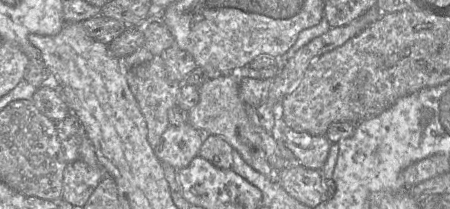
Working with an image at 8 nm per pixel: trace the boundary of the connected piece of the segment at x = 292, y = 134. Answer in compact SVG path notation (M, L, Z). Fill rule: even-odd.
M279 128L276 134L293 153L297 164L309 169L321 170L332 144L325 135L313 136L289 128Z

